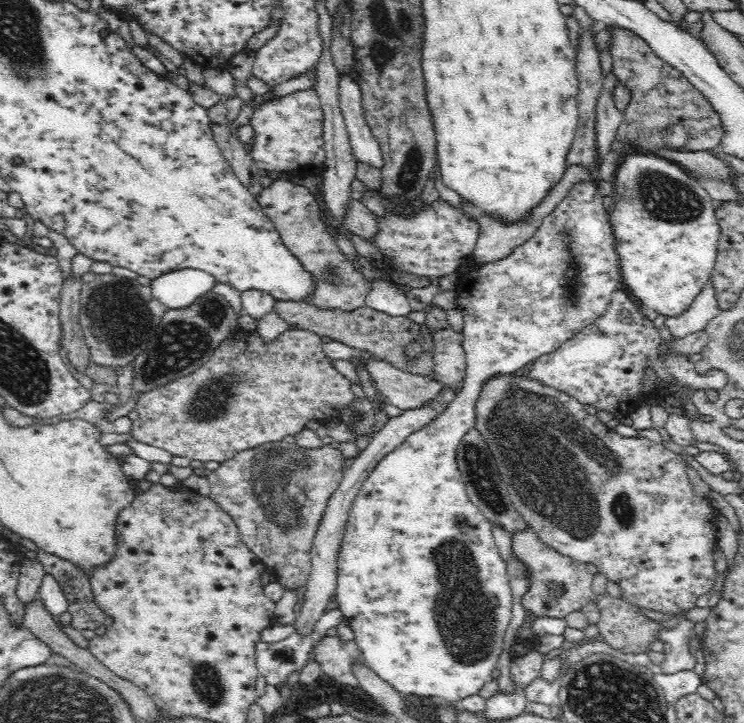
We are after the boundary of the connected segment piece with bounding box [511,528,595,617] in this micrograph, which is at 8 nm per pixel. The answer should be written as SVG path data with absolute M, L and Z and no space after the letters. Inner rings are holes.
M528 529L521 530L511 536L511 545L514 553L530 568L529 588L521 596L522 604L537 616L562 615L579 609L580 601L594 599L588 588L590 573L586 570L585 563L577 561L554 549L542 544Z

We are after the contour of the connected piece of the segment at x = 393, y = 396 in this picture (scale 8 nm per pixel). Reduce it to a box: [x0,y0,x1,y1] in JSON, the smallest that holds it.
[365,357,443,410]

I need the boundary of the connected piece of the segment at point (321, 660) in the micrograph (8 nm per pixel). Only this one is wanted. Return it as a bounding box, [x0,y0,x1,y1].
[311,633,363,686]

